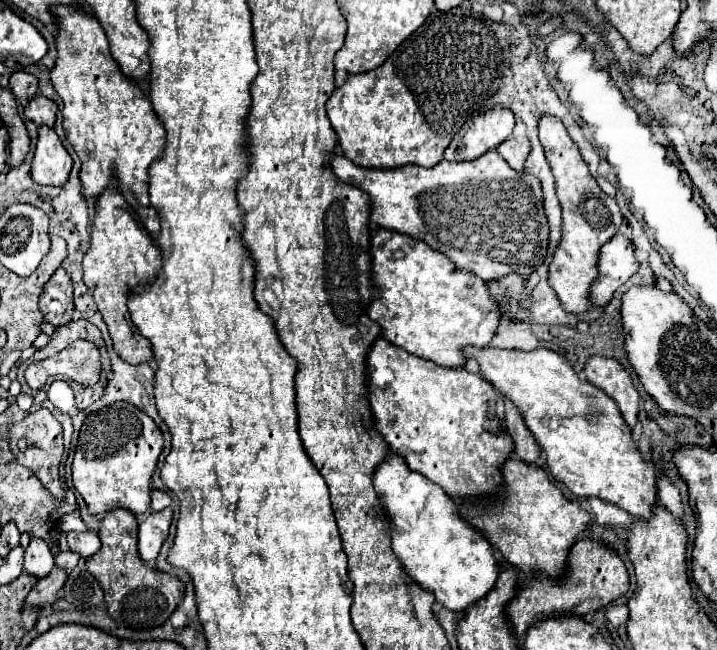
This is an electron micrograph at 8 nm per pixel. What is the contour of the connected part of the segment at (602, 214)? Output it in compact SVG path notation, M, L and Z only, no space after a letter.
M544 114L538 122L538 130L540 142L546 152L546 160L556 178L556 192L562 208L562 238L548 268L548 284L558 294L564 310L582 314L592 308L592 304L588 302L588 288L598 274L598 250L618 232L622 224L622 212L616 200L604 194L596 184L594 176L588 170L588 164L582 160L578 146L568 136L568 130L560 118Z

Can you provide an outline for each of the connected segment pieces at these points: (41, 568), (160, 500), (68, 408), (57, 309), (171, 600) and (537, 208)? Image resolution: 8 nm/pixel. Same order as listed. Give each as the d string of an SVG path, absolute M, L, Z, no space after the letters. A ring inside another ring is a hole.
M32 538L30 546L24 554L24 570L32 574L34 578L44 578L54 568L54 556L46 542L40 542L40 538Z
M154 490L152 492L152 504L150 504L150 510L152 512L158 512L158 510L164 510L166 506L172 504L172 498L166 494L166 492L160 492L160 490Z
M64 380L52 382L52 386L48 388L48 400L64 414L74 412L74 392Z
M58 268L46 282L40 294L40 312L44 314L44 322L50 322L54 326L64 326L72 320L72 282L64 268Z
M114 508L106 512L104 520L100 522L98 536L102 540L102 548L98 550L96 556L88 558L88 570L104 590L104 602L110 618L114 618L120 626L136 630L138 628L146 630L164 624L170 618L172 610L176 610L176 606L182 602L184 584L166 572L154 572L140 560L136 548L138 540L136 516L124 508Z
M490 150L482 158L470 162L448 162L440 160L434 168L406 164L400 168L360 168L354 162L348 162L344 154L334 154L332 172L346 184L352 184L364 190L370 196L372 216L370 220L382 228L408 234L416 240L424 240L434 250L446 254L458 268L478 274L482 280L500 278L504 274L516 272L528 276L536 270L546 256L548 248L548 224L542 210L542 190L536 178L512 170L504 158Z

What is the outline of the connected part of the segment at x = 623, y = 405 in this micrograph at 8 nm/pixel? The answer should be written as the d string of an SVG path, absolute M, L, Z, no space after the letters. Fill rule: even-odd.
M594 356L586 362L584 374L590 384L604 390L618 404L626 424L634 428L638 422L638 400L640 398L632 384L630 374L622 368L622 364L612 358Z

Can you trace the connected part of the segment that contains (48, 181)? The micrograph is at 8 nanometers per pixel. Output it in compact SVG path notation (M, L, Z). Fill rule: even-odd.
M44 126L40 128L38 134L40 136L38 136L30 176L36 184L62 186L72 170L72 158L52 128Z

